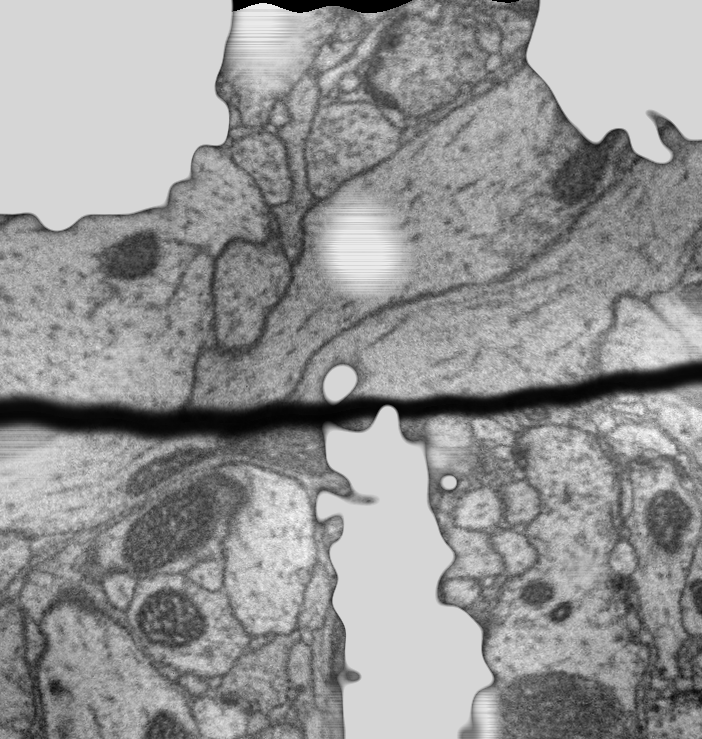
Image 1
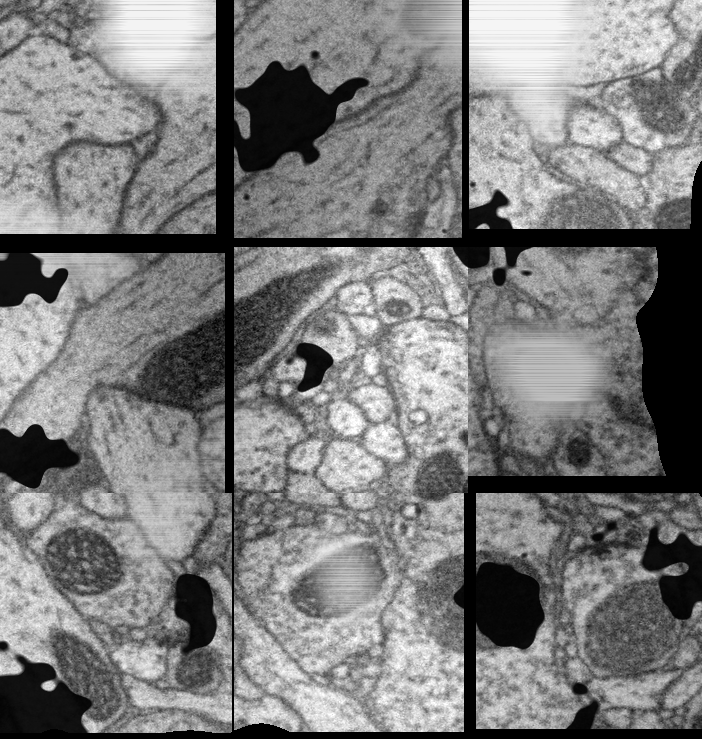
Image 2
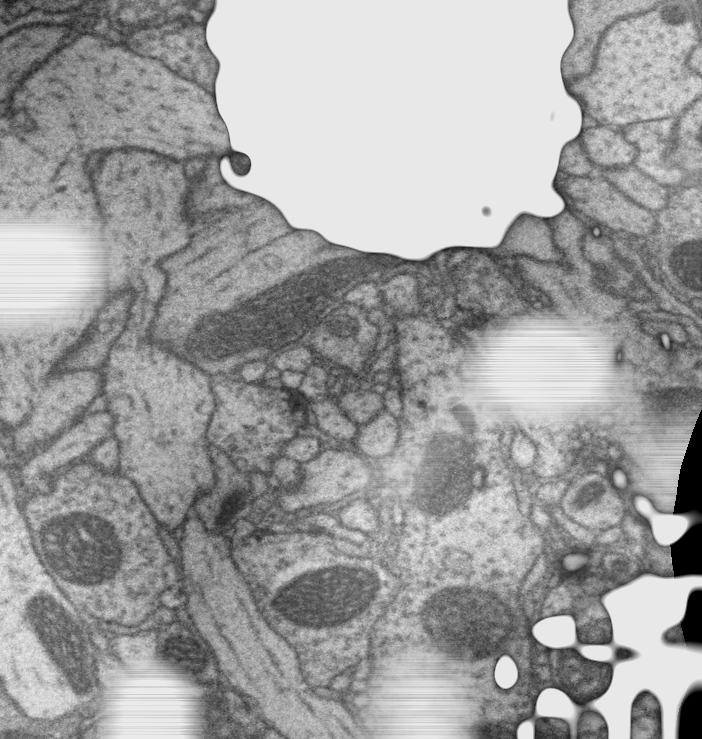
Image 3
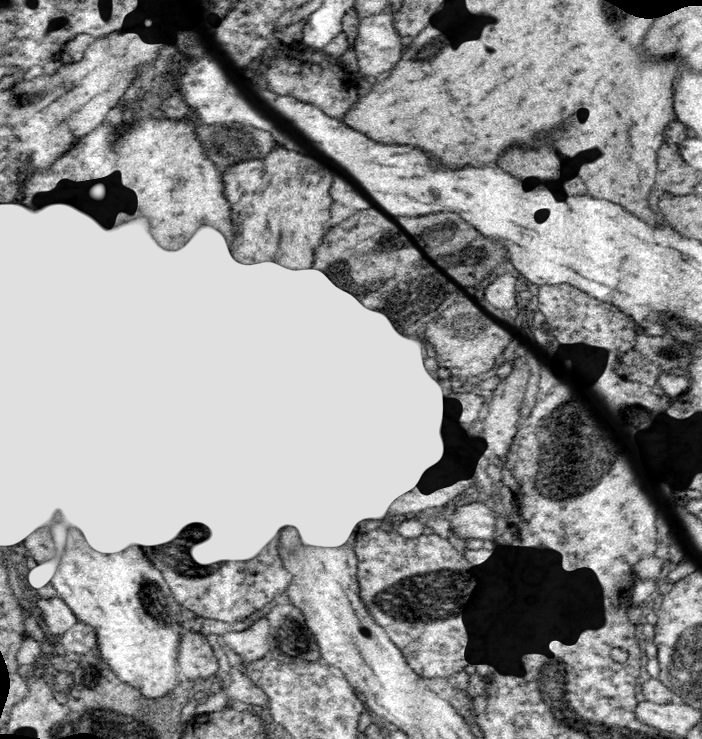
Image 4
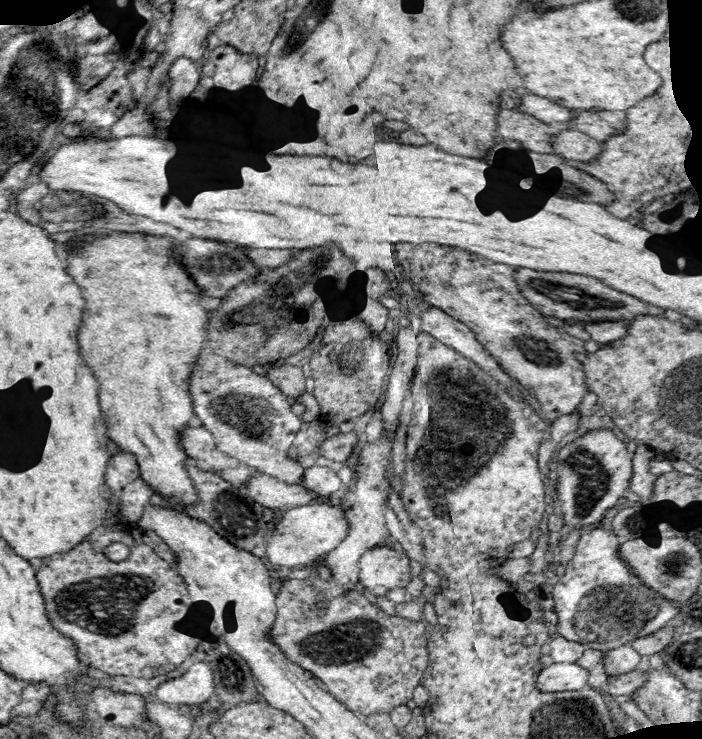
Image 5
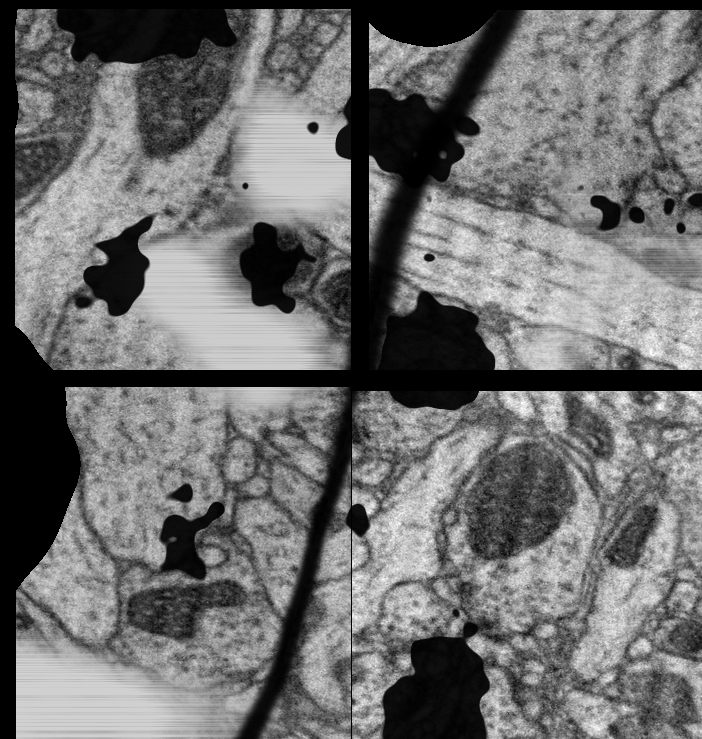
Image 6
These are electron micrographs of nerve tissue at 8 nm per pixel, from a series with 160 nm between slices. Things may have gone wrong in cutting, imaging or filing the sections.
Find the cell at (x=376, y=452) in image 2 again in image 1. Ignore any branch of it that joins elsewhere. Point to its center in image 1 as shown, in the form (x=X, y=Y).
(x=514, y=547)

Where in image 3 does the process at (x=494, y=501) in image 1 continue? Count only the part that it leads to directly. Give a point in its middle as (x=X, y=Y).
(x=330, y=420)

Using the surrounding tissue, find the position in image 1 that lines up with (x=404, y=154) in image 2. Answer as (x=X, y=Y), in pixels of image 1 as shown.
(x=546, y=324)

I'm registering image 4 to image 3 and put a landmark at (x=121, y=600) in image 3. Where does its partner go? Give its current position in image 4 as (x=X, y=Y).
(x=231, y=594)

